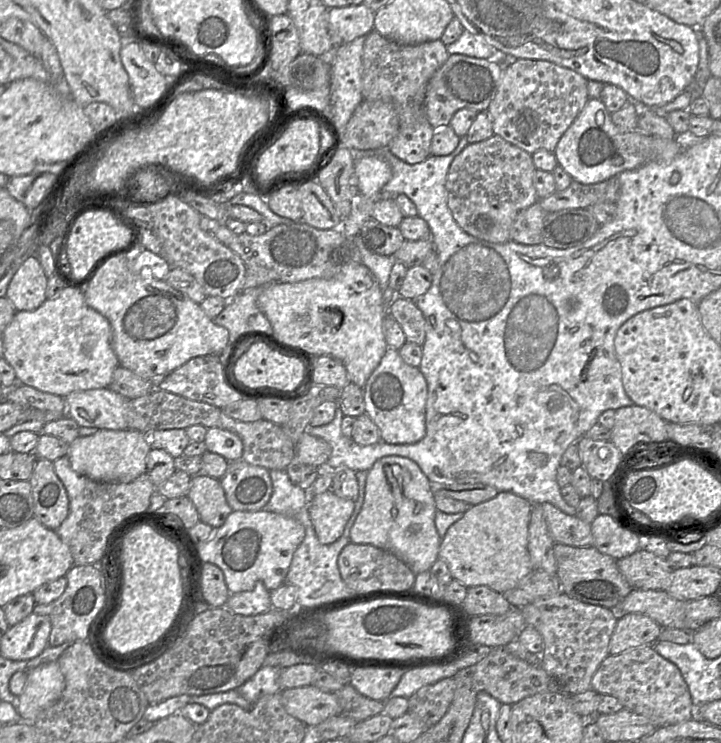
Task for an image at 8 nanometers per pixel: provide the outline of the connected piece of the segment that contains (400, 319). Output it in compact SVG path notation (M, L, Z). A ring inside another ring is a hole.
M395 296L388 306L388 312L401 325L406 340L422 346L426 339L426 322L415 301Z

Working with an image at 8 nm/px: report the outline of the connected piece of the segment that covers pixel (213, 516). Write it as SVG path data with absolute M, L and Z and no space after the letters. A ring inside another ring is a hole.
M204 474L192 476L187 497L194 504L200 521L220 528L233 512L227 503L220 480Z

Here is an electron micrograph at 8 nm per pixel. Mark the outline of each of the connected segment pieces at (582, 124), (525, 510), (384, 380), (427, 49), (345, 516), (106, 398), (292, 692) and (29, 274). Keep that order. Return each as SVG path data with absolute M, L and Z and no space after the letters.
M589 98L588 102L584 106L584 108L581 110L581 112L578 114L576 119L573 121L573 123L570 125L570 127L567 129L567 131L563 134L563 136L560 138L555 151L553 152L555 154L555 157L557 159L558 165L561 166L571 177L574 181L579 182L581 184L595 184L602 182L604 180L607 180L611 177L617 176L619 173L625 171L625 170L631 170L636 169L648 162L651 161L671 161L673 158L675 158L679 153L681 153L684 149L687 149L688 147L700 142L704 138L699 138L696 135L694 135L689 130L685 133L676 134L676 137L672 140L663 139L658 136L653 136L649 134L644 134L640 131L633 131L633 132L622 132L612 121L611 119L611 113L606 109L605 105L601 101L601 99L595 99L595 98Z
M499 492L486 502L470 506L463 517L449 527L440 544L439 558L447 563L453 579L467 588L487 586L501 594L515 588L533 571L528 551L532 506L512 492Z
M388 347L380 364L364 386L366 414L374 421L380 431L381 441L388 444L414 444L426 435L426 404L428 397L427 381L418 367L404 362L399 350Z
M376 30L367 35L362 56L363 100L380 100L394 106L399 117L399 131L388 149L408 164L421 163L430 156L435 129L425 115L426 89L429 80L449 56L440 39L405 45L385 38Z
M331 490L312 497L309 516L319 542L329 545L343 534L354 508L354 500L337 496Z
M108 388L72 392L65 397L67 415L80 427L128 429L128 398Z
M314 685L282 689L281 700L286 712L306 726L317 726L326 719L339 715L341 711L335 693L322 691Z
M31 253L17 268L5 297L16 311L32 311L40 307L46 298L48 277L36 253Z

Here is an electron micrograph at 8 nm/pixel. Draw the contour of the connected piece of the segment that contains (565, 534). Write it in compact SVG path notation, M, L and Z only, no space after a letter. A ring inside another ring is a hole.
M551 503L541 504L547 528L555 544L573 547L593 546L593 535L590 524L577 516L570 516Z

